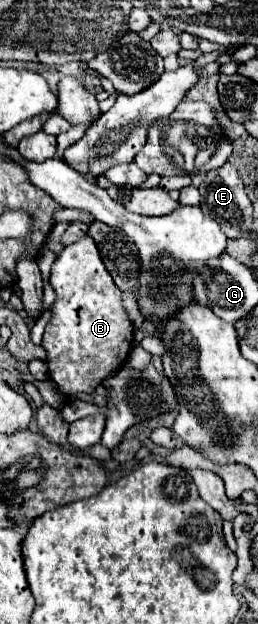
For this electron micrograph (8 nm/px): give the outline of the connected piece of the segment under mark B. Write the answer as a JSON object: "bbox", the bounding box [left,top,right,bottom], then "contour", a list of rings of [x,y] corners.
{"bbox":[41,234,133,402],"contour":[[[85,234],[75,244],[67,246],[53,262],[51,268],[51,286],[55,290],[55,302],[51,306],[51,320],[45,326],[41,346],[47,352],[47,368],[49,380],[57,386],[57,390],[69,398],[69,402],[77,400],[79,394],[93,394],[95,388],[113,372],[121,370],[129,358],[133,348],[133,326],[121,306],[121,290],[115,286],[109,276],[95,242]]]}

